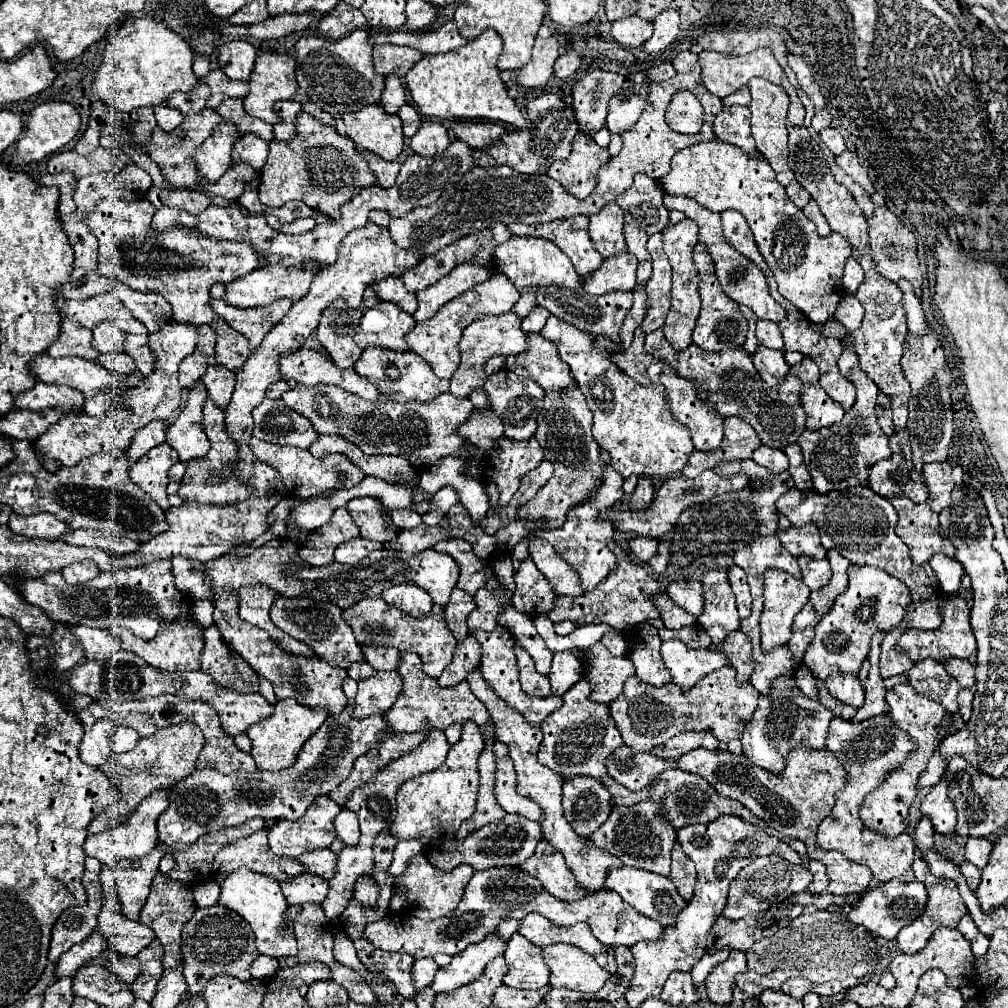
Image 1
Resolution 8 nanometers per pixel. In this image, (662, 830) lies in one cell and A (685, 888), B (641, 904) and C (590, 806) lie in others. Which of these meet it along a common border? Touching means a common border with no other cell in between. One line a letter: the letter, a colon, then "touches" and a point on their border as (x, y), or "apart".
A: touches (670, 858)
B: touches (645, 869)
C: touches (603, 823)

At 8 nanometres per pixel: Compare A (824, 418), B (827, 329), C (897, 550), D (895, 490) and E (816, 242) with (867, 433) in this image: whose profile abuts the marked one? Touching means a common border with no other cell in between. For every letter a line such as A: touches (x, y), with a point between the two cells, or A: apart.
A: touches (825, 426)
B: touches (842, 325)
C: touches (843, 490)
D: touches (886, 437)
E: touches (836, 305)

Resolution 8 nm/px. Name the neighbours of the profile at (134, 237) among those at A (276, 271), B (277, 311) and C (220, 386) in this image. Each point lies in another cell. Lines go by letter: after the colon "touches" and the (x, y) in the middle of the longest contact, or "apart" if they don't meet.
A: touches (246, 274)
B: touches (229, 325)
C: touches (225, 367)

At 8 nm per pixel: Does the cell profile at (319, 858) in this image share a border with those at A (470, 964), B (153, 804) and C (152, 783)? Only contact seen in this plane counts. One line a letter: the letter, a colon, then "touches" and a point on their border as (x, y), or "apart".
A: apart
B: apart
C: apart

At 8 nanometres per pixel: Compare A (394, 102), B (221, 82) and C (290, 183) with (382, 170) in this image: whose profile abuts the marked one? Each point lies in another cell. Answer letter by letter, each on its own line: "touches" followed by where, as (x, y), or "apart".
A: apart
B: apart
C: touches (369, 167)

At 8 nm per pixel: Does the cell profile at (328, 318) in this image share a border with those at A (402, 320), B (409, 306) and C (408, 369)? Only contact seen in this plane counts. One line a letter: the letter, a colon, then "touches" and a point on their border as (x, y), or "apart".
A: touches (358, 324)
B: touches (376, 293)
C: touches (358, 358)

